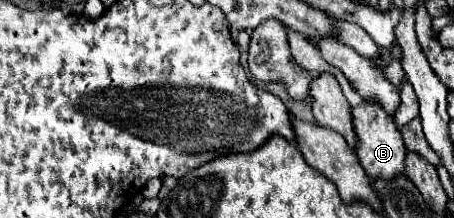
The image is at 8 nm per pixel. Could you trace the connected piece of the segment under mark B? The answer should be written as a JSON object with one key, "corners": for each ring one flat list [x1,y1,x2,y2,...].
{"corners":[[355,107,353,109,353,125,355,133,359,139,359,147,355,149,359,163,367,171,371,179,385,179,391,181,399,175,405,175,405,157,407,157,407,147,401,137,401,131,393,123,391,115,387,115,381,107]]}

